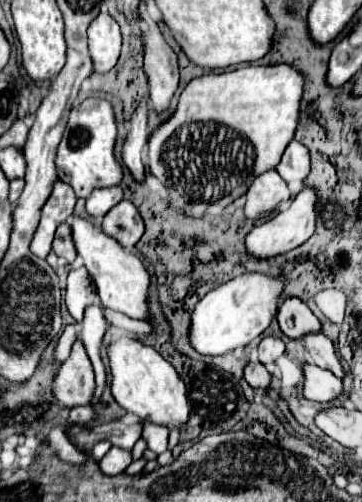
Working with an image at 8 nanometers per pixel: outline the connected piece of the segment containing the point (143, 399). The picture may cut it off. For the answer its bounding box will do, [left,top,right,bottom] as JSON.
[107,337,189,425]

